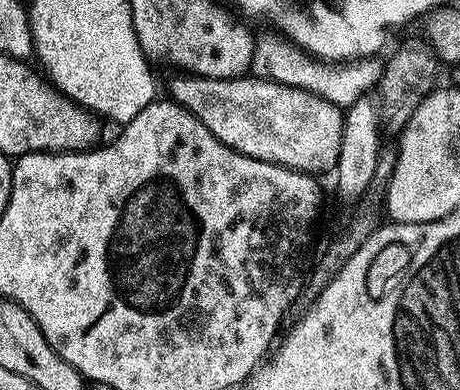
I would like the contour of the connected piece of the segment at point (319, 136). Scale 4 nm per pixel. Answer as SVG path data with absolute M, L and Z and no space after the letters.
M254 76L230 80L179 77L183 78L172 84L170 97L201 120L201 124L229 148L312 176L336 169L345 114L329 100L301 87L284 86Z

